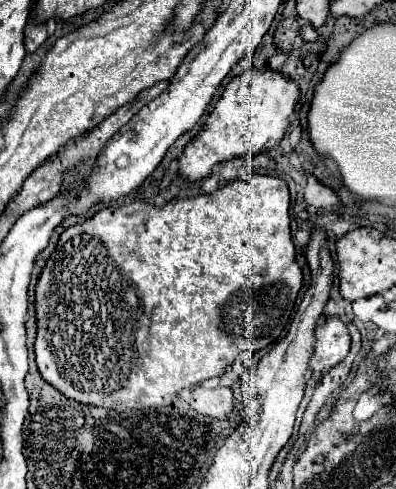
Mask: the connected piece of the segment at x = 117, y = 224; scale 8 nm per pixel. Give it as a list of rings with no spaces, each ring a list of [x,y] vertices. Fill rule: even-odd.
[[[252,175],[246,181],[232,181],[214,193],[174,199],[164,205],[152,205],[148,201],[134,201],[122,207],[106,207],[88,217],[84,223],[66,227],[56,243],[56,251],[48,259],[42,277],[36,285],[36,323],[38,335],[34,343],[36,365],[42,377],[64,393],[68,399],[86,405],[106,405],[118,411],[166,407],[184,387],[192,387],[210,377],[220,377],[244,351],[260,351],[274,345],[294,311],[296,297],[302,289],[304,275],[296,261],[296,249],[290,235],[290,191],[284,179],[268,175]]]

